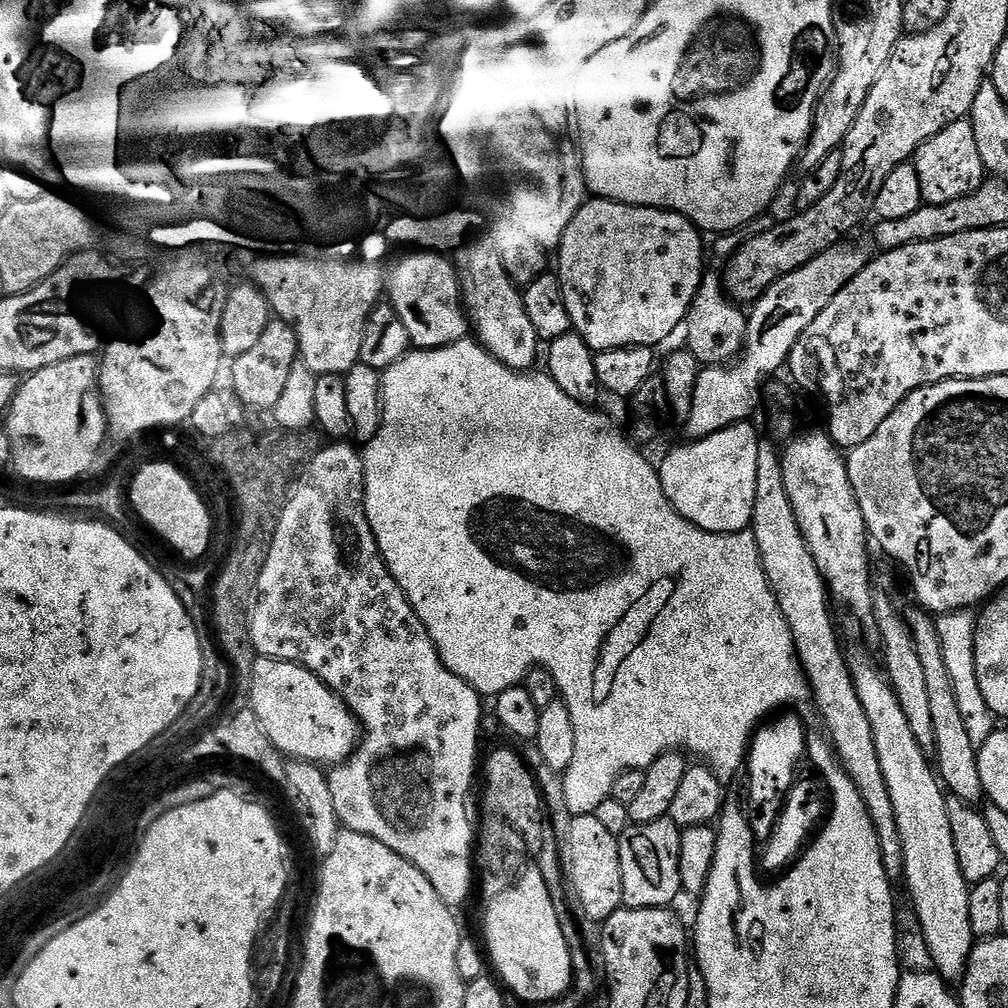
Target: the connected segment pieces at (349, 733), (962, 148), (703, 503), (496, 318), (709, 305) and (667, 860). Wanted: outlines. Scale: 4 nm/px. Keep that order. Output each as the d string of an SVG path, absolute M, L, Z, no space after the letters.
M256 656L252 662L252 711L280 755L292 762L335 766L352 757L362 729L352 711L301 664Z
M967 119L954 121L946 130L927 140L917 150L914 163L918 170L918 182L922 182L925 204L941 204L966 198L981 188L986 179L982 154L978 152L978 138L974 138L974 130Z
M748 422L732 424L726 430L718 430L701 440L684 442L681 448L674 449L658 464L662 490L666 490L670 506L674 506L674 510L678 510L686 522L714 534L734 534L751 529L754 498L758 490L758 450L762 443L752 426Z
M487 239L465 243L455 253L454 267L460 278L460 290L475 339L498 362L521 374L536 360L536 351L541 351L542 342L534 334L534 325L526 314L521 289L506 274L498 250Z
M706 274L702 278L702 282L698 286L698 294L694 298L694 302L688 311L686 321L686 329L688 328L688 344L687 351L694 354L694 358L702 366L724 366L729 362L735 361L740 353L744 350L746 342L746 334L748 333L748 316L746 315L739 303L733 300L728 294L728 290L723 279L720 280L712 274Z
M670 819L634 824L628 827L626 834L619 837L620 865L622 866L622 886L626 908L668 908L676 895L681 895L680 887L680 827Z

